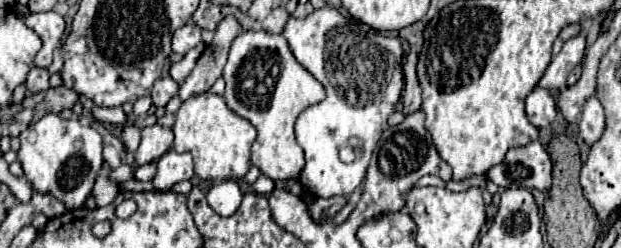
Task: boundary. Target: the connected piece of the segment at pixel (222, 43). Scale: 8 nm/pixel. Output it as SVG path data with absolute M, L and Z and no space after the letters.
M229 16L225 18L217 30L215 30L215 38L213 42L205 48L205 52L199 56L197 66L193 68L193 72L187 76L187 80L181 84L179 88L179 98L185 102L187 98L193 98L197 94L207 92L215 80L221 76L223 66L227 62L227 54L231 48L231 42L235 40L237 34L241 34L241 26L239 22Z

